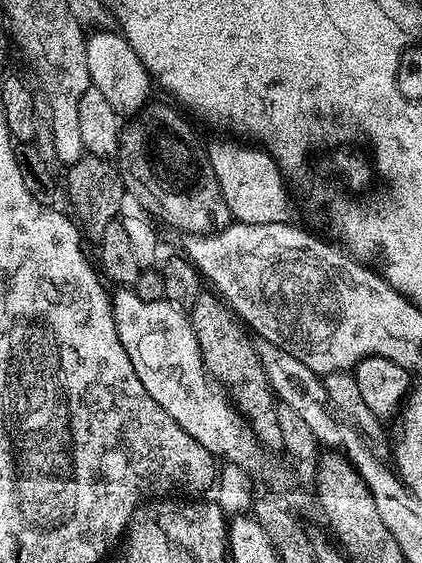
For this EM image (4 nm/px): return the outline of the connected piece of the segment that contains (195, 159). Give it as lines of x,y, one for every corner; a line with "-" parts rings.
151,101
123,125
118,135
116,169
118,173
126,170
122,184
127,195
133,198
134,194
151,219
162,217
182,234
214,234
230,225
230,209
220,192
216,172
212,172
207,147
198,143
193,128
170,106

